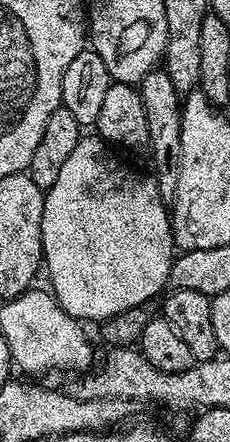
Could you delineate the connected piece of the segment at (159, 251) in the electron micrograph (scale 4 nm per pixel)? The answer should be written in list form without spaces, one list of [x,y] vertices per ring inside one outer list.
[[[82,135],[55,177],[55,186],[45,192],[43,202],[41,254],[44,271],[49,271],[48,287],[63,310],[82,322],[113,320],[127,310],[148,305],[152,296],[160,297],[175,259],[171,212],[159,194],[156,179],[132,172],[109,152],[110,145],[100,136]]]

